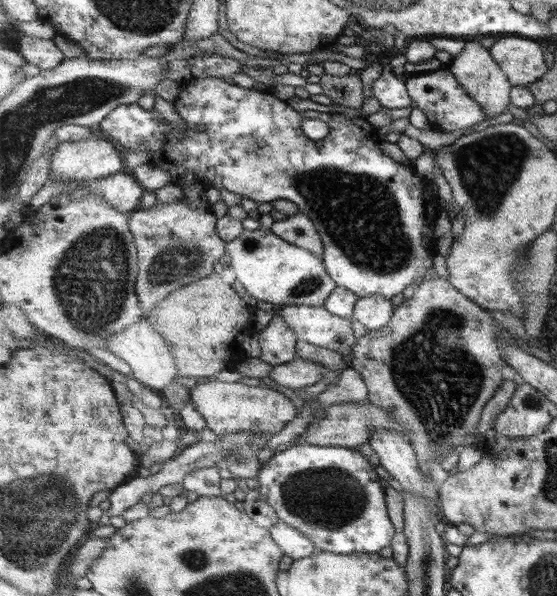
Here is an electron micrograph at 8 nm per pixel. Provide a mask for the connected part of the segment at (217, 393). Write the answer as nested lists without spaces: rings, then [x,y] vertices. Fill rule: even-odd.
[[[216,377],[198,380],[188,391],[190,400],[205,417],[209,430],[215,431],[219,437],[239,434],[239,431],[251,431],[251,434],[255,434],[253,446],[257,450],[267,446],[267,442],[279,430],[285,429],[298,416],[297,406],[289,400],[289,396],[275,389],[259,387],[259,383],[251,381],[229,383]]]

